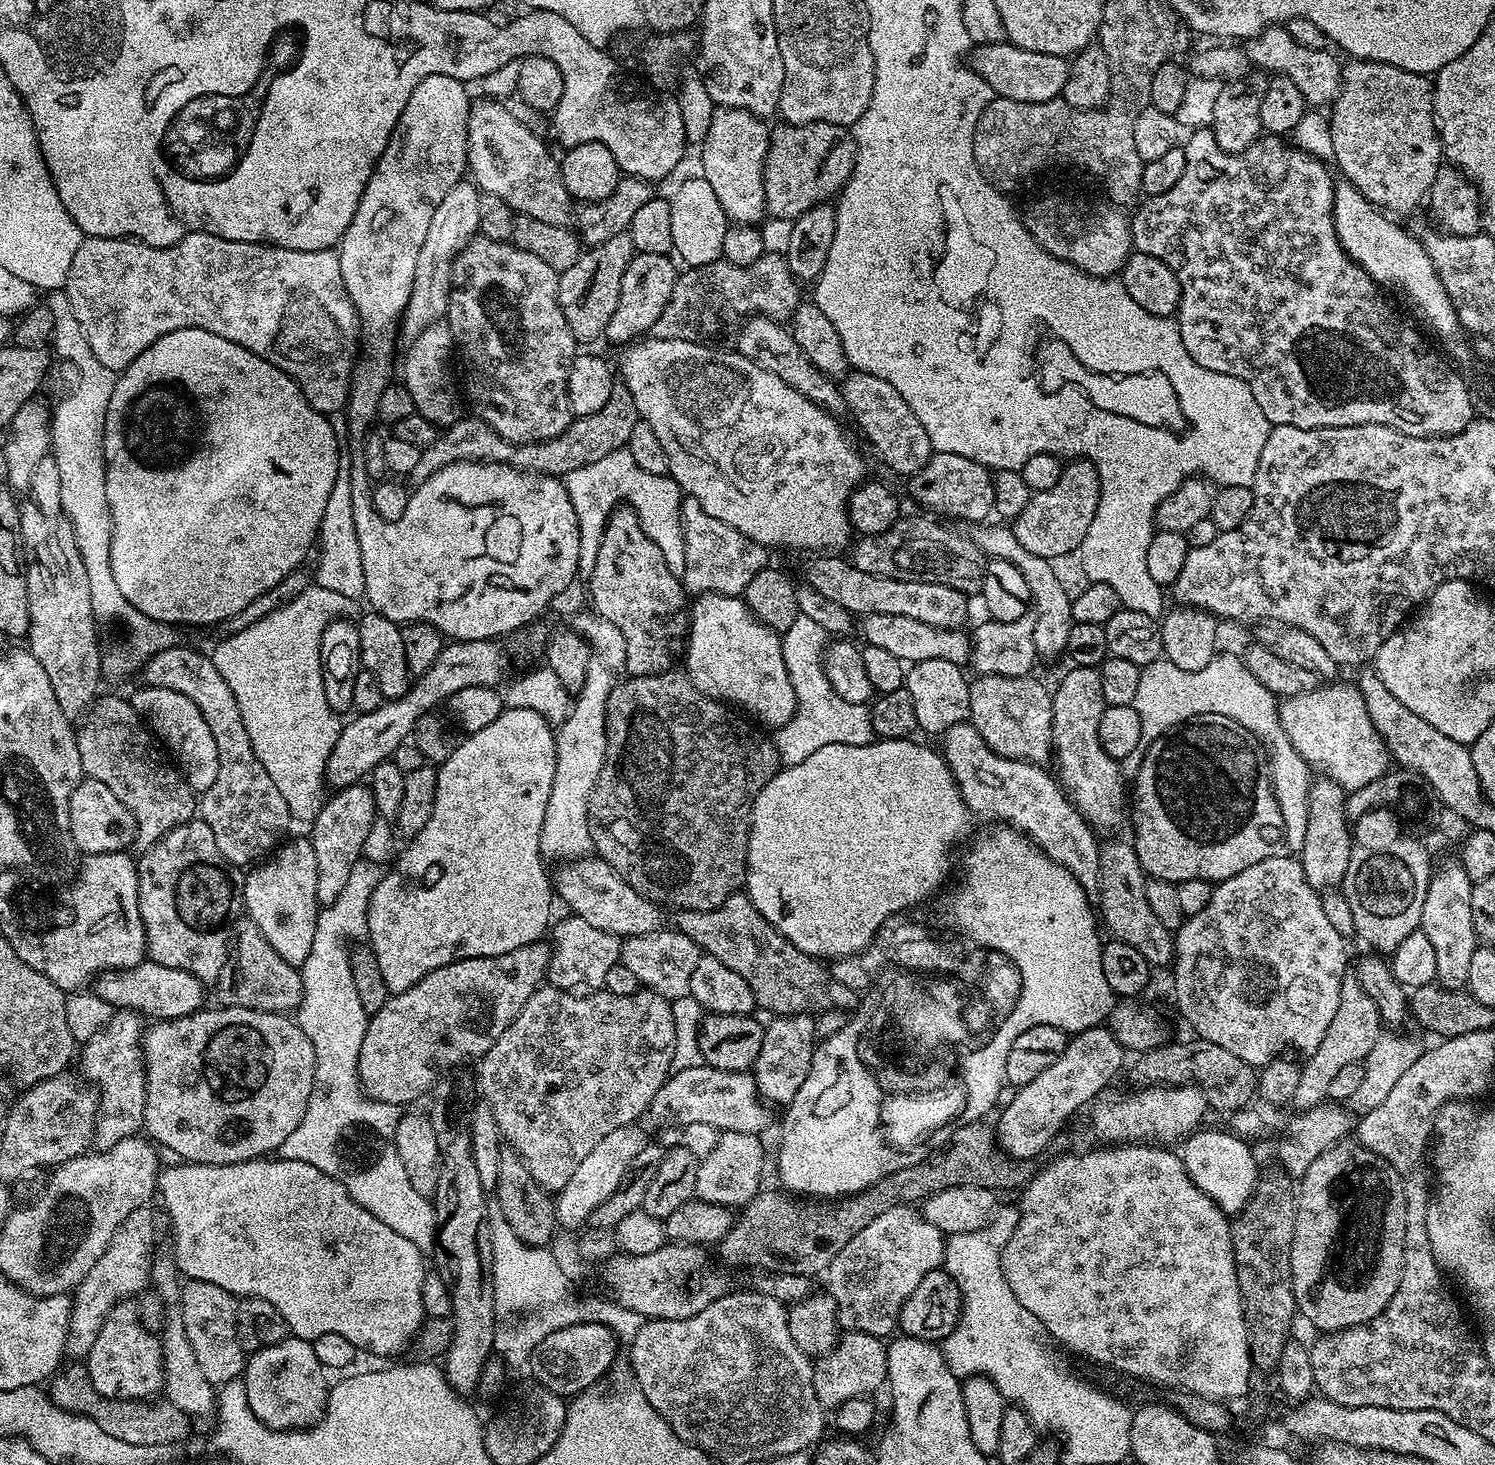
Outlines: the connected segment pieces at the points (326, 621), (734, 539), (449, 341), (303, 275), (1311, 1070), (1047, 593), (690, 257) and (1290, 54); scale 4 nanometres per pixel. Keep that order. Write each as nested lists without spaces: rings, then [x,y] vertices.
[[[312,582],[302,590],[302,594],[266,614],[266,618],[240,632],[225,635],[225,640],[210,652],[218,674],[226,678],[226,686],[230,686],[230,690],[234,690],[234,698],[238,698],[242,726],[246,726],[246,734],[250,734],[250,746],[254,746],[258,762],[266,766],[266,774],[270,774],[274,786],[278,786],[282,798],[286,798],[286,806],[296,822],[315,820],[326,799],[326,762],[330,758],[330,750],[334,750],[334,744],[338,742],[342,720],[326,702],[322,678],[324,632],[337,618],[347,617],[344,615],[351,608],[354,608],[353,601]]]
[[[684,496],[681,499],[680,517],[686,538],[686,566],[682,583],[689,593],[713,592],[740,596],[746,586],[750,586],[750,578],[754,578],[758,570],[769,567],[769,549],[746,538],[746,534],[734,530],[734,526],[718,522],[718,518],[710,518],[710,514],[706,514],[702,506],[698,506],[694,497]]]
[[[437,322],[426,326],[426,330],[422,330],[422,334],[418,334],[411,341],[412,344],[408,348],[408,353],[404,356],[404,377],[402,383],[406,390],[410,390],[410,398],[414,398],[414,406],[416,412],[430,421],[431,424],[437,426],[447,426],[458,419],[456,412],[456,392],[458,396],[458,388],[452,384],[448,384],[448,363],[454,360],[454,341],[452,331],[447,326],[447,323]]]
[[[191,232],[186,234],[177,244],[169,248],[155,248],[143,244],[135,238],[121,238],[119,236],[84,236],[74,260],[70,265],[68,277],[63,286],[66,298],[70,298],[70,310],[74,310],[74,318],[78,318],[78,326],[82,326],[82,334],[86,334],[86,342],[90,342],[90,350],[94,350],[94,358],[102,362],[111,372],[117,374],[124,371],[144,348],[149,348],[158,342],[160,336],[170,334],[174,330],[197,328],[210,330],[210,334],[218,334],[218,338],[226,338],[226,342],[234,342],[254,354],[258,358],[269,360],[278,370],[285,372],[302,390],[306,402],[314,410],[331,414],[339,412],[345,407],[349,396],[349,381],[352,379],[352,366],[358,355],[358,329],[360,318],[356,315],[354,302],[350,302],[350,294],[346,294],[346,286],[342,282],[340,258],[332,250],[286,250],[276,244],[251,244],[250,242],[234,242],[226,238],[218,238],[214,234],[205,232]]]
[[[1361,988],[1348,992],[1339,991],[1338,1008],[1329,1029],[1319,1043],[1316,1052],[1307,1055],[1307,1062],[1301,1065],[1299,1086],[1295,1090],[1291,1105],[1295,1111],[1310,1110],[1328,1098],[1328,1085],[1339,1073],[1340,1068],[1348,1064],[1359,1064],[1368,1056],[1370,1050],[1382,1034],[1382,1021],[1373,999]]]
[[[991,524],[981,525],[975,533],[971,533],[970,538],[979,546],[984,555],[995,560],[1012,562],[1018,570],[1022,572],[1022,576],[1026,579],[1026,584],[1030,588],[1032,596],[1032,615],[1035,618],[1034,624],[1034,648],[1039,657],[1060,655],[1066,650],[1066,641],[1070,636],[1070,630],[1075,624],[1073,618],[1072,596],[1067,593],[1061,580],[1058,578],[1054,568],[1055,565],[1044,558],[1038,557],[1036,554],[1030,553],[1023,549],[1022,544],[1018,542],[1018,538],[1013,534],[1011,527],[1006,524],[1004,526],[990,526]]]
[[[702,178],[684,180],[670,196],[670,234],[675,255],[687,267],[697,268],[722,257],[722,238],[726,238],[728,215],[722,210],[722,202],[714,194],[710,182]]]
[[[1273,26],[1262,34],[1253,36],[1251,40],[1243,45],[1242,51],[1248,57],[1249,63],[1257,69],[1268,74],[1285,76],[1302,90],[1302,98],[1305,105],[1316,108],[1331,105],[1340,92],[1340,81],[1342,79],[1341,61],[1332,57],[1331,51],[1310,50],[1308,46],[1302,46],[1302,42],[1294,42],[1287,27]]]

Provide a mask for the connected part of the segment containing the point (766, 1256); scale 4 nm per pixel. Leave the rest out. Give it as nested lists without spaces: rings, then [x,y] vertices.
[[[991,1123],[960,1124],[953,1127],[948,1141],[942,1147],[929,1151],[922,1162],[914,1162],[914,1166],[906,1166],[906,1170],[894,1170],[894,1174],[886,1174],[886,1178],[874,1182],[874,1186],[832,1203],[801,1202],[787,1191],[774,1192],[762,1188],[739,1211],[730,1233],[720,1240],[716,1250],[725,1265],[754,1266],[761,1271],[816,1278],[819,1272],[820,1275],[827,1273],[834,1258],[842,1254],[842,1246],[846,1246],[858,1230],[870,1226],[870,1222],[874,1222],[878,1214],[886,1214],[886,1210],[919,1205],[929,1196],[950,1190],[950,1186],[1020,1190],[1030,1183],[1037,1171],[1033,1161],[1019,1160],[1000,1149]]]

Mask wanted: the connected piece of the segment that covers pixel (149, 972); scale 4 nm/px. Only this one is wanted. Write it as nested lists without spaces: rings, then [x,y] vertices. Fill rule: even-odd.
[[[147,958],[133,968],[117,968],[114,972],[101,975],[95,981],[94,991],[106,1002],[110,1002],[113,1009],[129,1008],[131,1012],[140,1013],[141,1017],[152,1016],[156,1020],[182,1018],[205,1007],[206,986],[198,978],[194,978],[192,972],[162,966]]]

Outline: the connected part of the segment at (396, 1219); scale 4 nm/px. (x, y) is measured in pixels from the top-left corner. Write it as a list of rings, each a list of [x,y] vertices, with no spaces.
[[[363,858],[358,862],[354,862],[354,866],[350,866],[350,875],[348,875],[346,886],[342,889],[342,894],[338,894],[338,898],[333,904],[321,907],[316,913],[316,933],[314,934],[312,949],[306,958],[306,962],[299,965],[300,977],[304,983],[304,997],[298,1009],[299,1026],[306,1034],[306,1038],[310,1038],[310,1042],[314,1046],[314,1058],[316,1059],[314,1078],[316,1081],[314,1082],[314,1091],[310,1094],[310,1102],[306,1106],[306,1114],[302,1114],[302,1122],[298,1122],[298,1127],[294,1129],[294,1134],[290,1134],[290,1138],[286,1138],[286,1142],[282,1142],[282,1146],[278,1149],[278,1156],[279,1159],[282,1160],[310,1162],[310,1166],[318,1166],[318,1170],[322,1170],[322,1174],[339,1177],[344,1188],[348,1191],[349,1196],[351,1196],[353,1200],[357,1200],[366,1210],[370,1210],[370,1214],[374,1214],[374,1218],[378,1218],[378,1222],[386,1222],[386,1226],[390,1226],[390,1230],[398,1230],[398,1234],[402,1234],[402,1238],[410,1238],[410,1242],[414,1242],[414,1246],[418,1246],[420,1252],[428,1254],[431,1253],[434,1248],[434,1204],[429,1197],[418,1194],[418,1190],[414,1190],[414,1186],[410,1186],[410,1178],[406,1178],[406,1166],[402,1162],[402,1158],[398,1158],[395,1143],[389,1139],[390,1133],[395,1129],[398,1119],[397,1105],[378,1104],[367,1099],[364,1094],[364,1089],[360,1086],[360,1076],[356,1073],[358,1041],[366,1034],[369,1013],[365,1012],[362,1002],[358,1002],[358,990],[354,990],[354,978],[350,974],[350,952],[347,947],[344,949],[344,936],[367,937],[368,903],[374,894],[374,890],[378,886],[378,882],[382,882],[384,873],[385,869],[378,862],[370,862]]]

